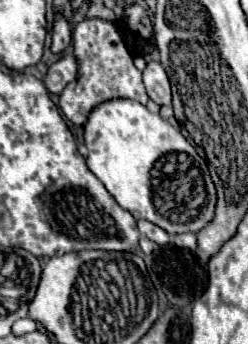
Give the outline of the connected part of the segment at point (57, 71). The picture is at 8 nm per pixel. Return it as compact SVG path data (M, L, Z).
M66 54L62 56L58 62L54 62L44 78L44 84L48 88L48 92L52 94L60 94L64 90L64 86L76 78L78 72L78 60L74 54Z

